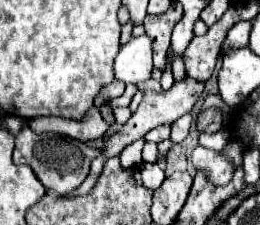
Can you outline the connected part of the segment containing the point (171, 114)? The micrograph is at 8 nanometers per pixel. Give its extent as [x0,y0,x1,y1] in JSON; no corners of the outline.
[70,79,202,195]

